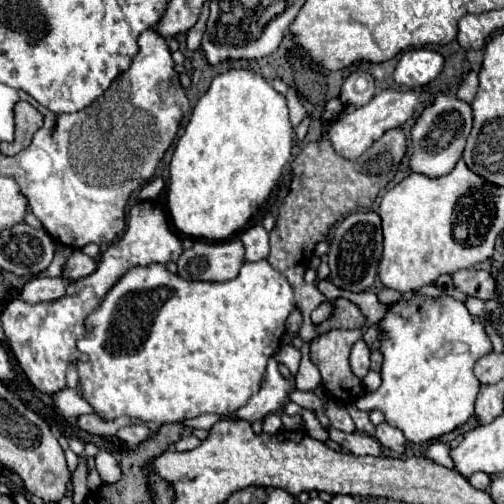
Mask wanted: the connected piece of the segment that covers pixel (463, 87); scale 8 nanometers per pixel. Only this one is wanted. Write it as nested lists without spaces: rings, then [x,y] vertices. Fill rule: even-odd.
[[[470,70],[460,78],[456,96],[460,96],[464,102],[472,102],[474,96],[476,96],[476,88],[478,88],[478,76],[476,76],[474,70]]]

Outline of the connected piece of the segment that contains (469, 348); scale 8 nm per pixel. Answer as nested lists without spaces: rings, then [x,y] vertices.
[[[414,296],[410,302],[392,304],[382,320],[382,328],[382,386],[376,392],[360,396],[360,400],[356,400],[356,406],[364,412],[370,412],[374,408],[382,410],[386,422],[400,428],[408,442],[428,442],[462,426],[474,414],[474,400],[480,388],[480,382],[472,372],[474,362],[492,350],[490,338],[482,330],[482,324],[478,324],[474,316],[468,314],[466,306],[454,298]]]

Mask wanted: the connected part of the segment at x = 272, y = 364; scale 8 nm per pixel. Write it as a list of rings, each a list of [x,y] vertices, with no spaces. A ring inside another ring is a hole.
[[[270,357],[262,388],[256,394],[252,394],[250,400],[234,412],[234,416],[248,422],[264,420],[268,414],[280,412],[286,406],[290,388],[292,388],[290,378],[284,378],[282,374],[276,372],[276,362],[273,357]]]

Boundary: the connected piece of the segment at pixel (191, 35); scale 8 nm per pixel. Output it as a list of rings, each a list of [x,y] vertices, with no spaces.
[[[208,8],[204,10],[204,14],[200,16],[200,20],[196,22],[196,26],[186,34],[186,48],[188,50],[196,50],[200,46],[200,38],[204,34],[204,28],[206,28],[206,16],[208,16]]]

